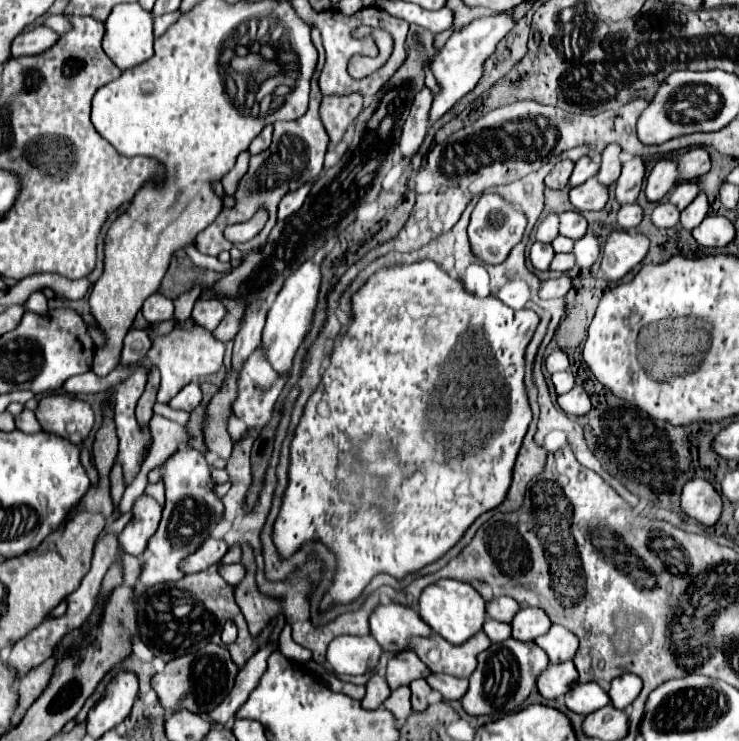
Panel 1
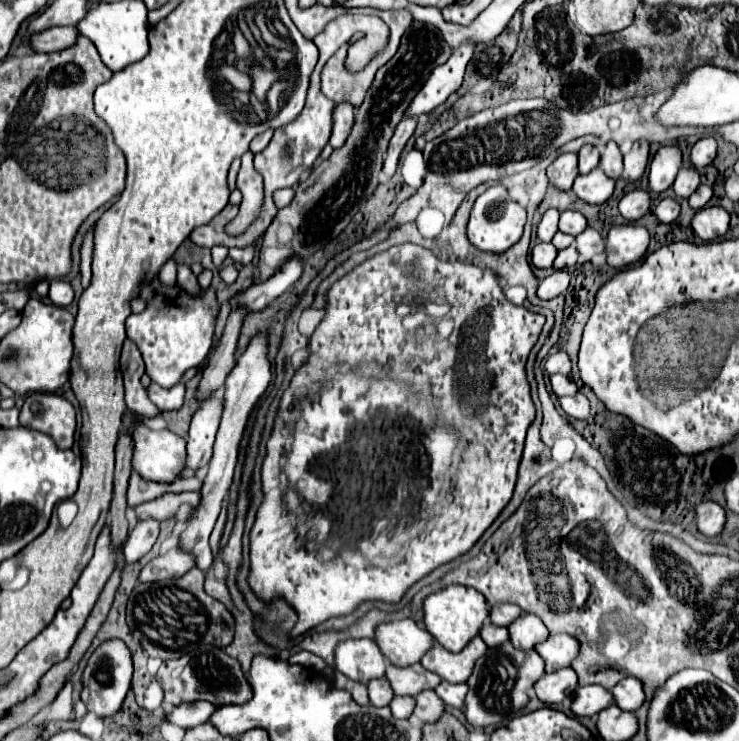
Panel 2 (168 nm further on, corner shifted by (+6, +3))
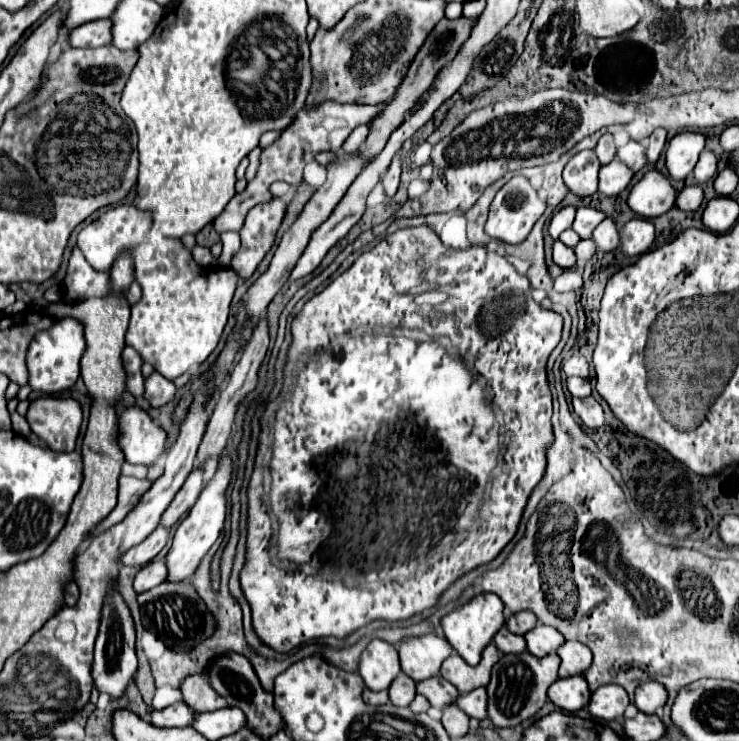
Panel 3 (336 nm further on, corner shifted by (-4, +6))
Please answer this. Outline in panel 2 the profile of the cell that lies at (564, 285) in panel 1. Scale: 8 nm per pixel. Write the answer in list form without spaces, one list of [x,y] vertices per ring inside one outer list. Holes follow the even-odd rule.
[[[554,270],[554,274],[550,274],[548,278],[544,278],[538,286],[538,298],[540,300],[552,300],[560,294],[566,292],[570,284],[570,274],[566,270]]]

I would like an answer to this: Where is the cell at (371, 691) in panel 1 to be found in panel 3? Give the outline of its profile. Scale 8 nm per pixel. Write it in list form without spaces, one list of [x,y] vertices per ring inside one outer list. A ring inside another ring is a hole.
[[[400,673],[400,675],[392,681],[388,693],[390,693],[390,701],[392,701],[396,707],[408,707],[408,705],[412,703],[412,699],[416,697],[416,683],[410,681],[410,677],[406,677],[404,673]]]

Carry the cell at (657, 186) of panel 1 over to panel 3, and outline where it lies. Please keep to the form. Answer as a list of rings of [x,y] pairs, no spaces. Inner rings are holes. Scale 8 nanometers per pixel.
[[[682,131],[674,135],[666,149],[666,167],[672,179],[682,181],[698,163],[706,137],[700,131]]]

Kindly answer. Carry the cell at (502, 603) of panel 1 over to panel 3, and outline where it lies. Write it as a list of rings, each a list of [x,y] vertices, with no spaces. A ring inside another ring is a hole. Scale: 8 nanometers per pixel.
[[[522,611],[522,613],[514,613],[508,621],[506,627],[516,633],[516,635],[526,635],[530,629],[534,629],[536,625],[536,615],[530,611]]]

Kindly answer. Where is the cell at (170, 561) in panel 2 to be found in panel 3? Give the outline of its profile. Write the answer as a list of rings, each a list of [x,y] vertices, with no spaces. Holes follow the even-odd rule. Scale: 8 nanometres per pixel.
[[[156,559],[156,561],[144,565],[144,567],[138,571],[138,575],[136,575],[136,579],[134,579],[134,591],[136,591],[136,593],[144,593],[144,591],[160,585],[160,583],[164,581],[164,577],[166,577],[164,561],[158,561],[158,559]]]

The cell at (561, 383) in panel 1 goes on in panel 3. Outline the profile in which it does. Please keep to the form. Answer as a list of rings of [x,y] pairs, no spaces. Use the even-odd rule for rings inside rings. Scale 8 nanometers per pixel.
[[[568,377],[566,385],[568,385],[568,391],[570,391],[572,397],[588,397],[590,395],[590,383],[588,383],[588,379]]]

